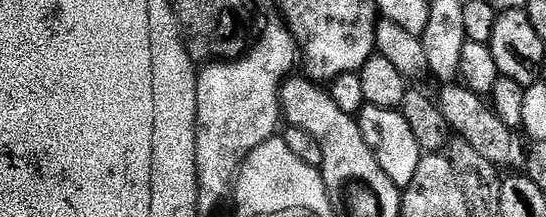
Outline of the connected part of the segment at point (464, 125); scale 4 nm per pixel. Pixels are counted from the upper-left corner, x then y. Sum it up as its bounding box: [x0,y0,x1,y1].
[436,84,527,172]

